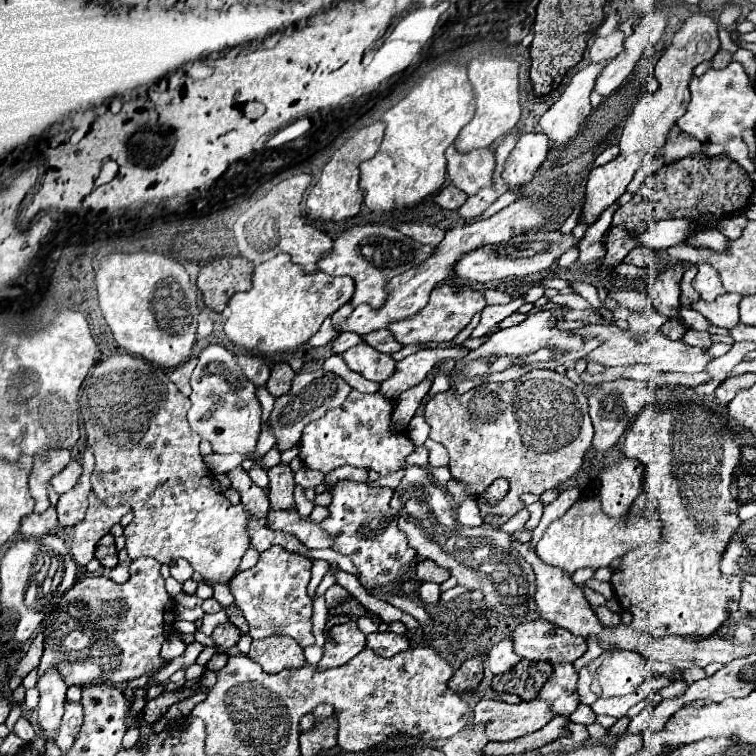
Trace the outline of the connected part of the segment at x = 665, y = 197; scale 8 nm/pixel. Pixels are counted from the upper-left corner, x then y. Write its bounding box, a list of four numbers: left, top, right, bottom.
[613,156,755,236]

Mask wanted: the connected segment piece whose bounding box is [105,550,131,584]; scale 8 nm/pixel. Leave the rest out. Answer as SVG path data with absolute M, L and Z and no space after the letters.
M121 550L119 552L119 564L117 564L117 568L105 570L105 576L111 578L117 584L123 584L123 582L129 580L129 564L131 564L131 558L127 556L127 550Z

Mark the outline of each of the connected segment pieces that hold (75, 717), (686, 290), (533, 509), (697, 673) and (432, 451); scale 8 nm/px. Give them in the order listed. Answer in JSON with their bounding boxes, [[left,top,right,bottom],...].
[[55,702,83,752],[681,266,701,308],[524,502,544,530],[679,664,706,684],[425,440,449,466]]

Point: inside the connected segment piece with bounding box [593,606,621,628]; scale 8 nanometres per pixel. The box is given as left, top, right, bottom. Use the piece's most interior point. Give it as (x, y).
(610, 619)

